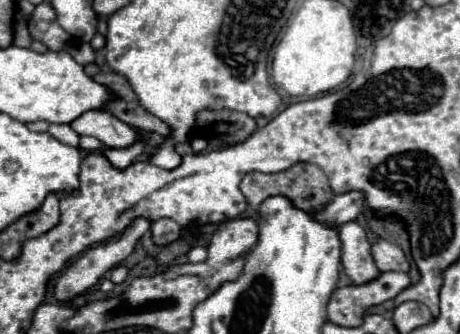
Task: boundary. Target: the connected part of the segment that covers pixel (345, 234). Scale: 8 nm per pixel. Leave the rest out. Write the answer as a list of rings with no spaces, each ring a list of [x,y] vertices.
[[[347,222],[339,226],[339,238],[341,238],[341,264],[345,274],[355,284],[367,284],[375,280],[381,272],[377,270],[377,264],[371,256],[371,244],[367,240],[367,234],[361,224]]]

